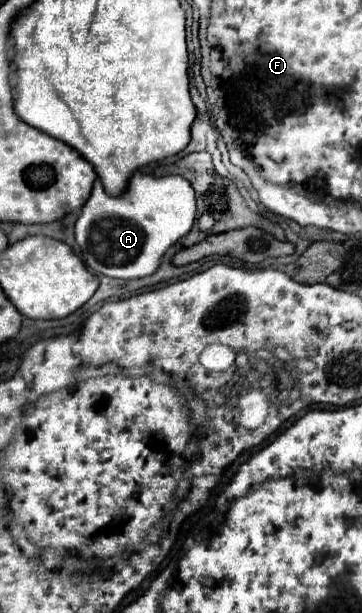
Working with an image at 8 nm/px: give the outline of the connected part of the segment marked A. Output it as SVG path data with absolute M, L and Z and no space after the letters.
M135 173L129 181L127 193L119 197L111 197L103 191L101 181L97 179L93 185L93 193L89 201L83 205L81 215L75 223L75 239L81 249L81 255L89 269L95 273L115 277L115 279L141 279L153 275L167 249L177 243L183 235L189 233L189 229L195 223L195 191L187 183L187 179L179 175L167 175L167 177L151 177L143 173Z

